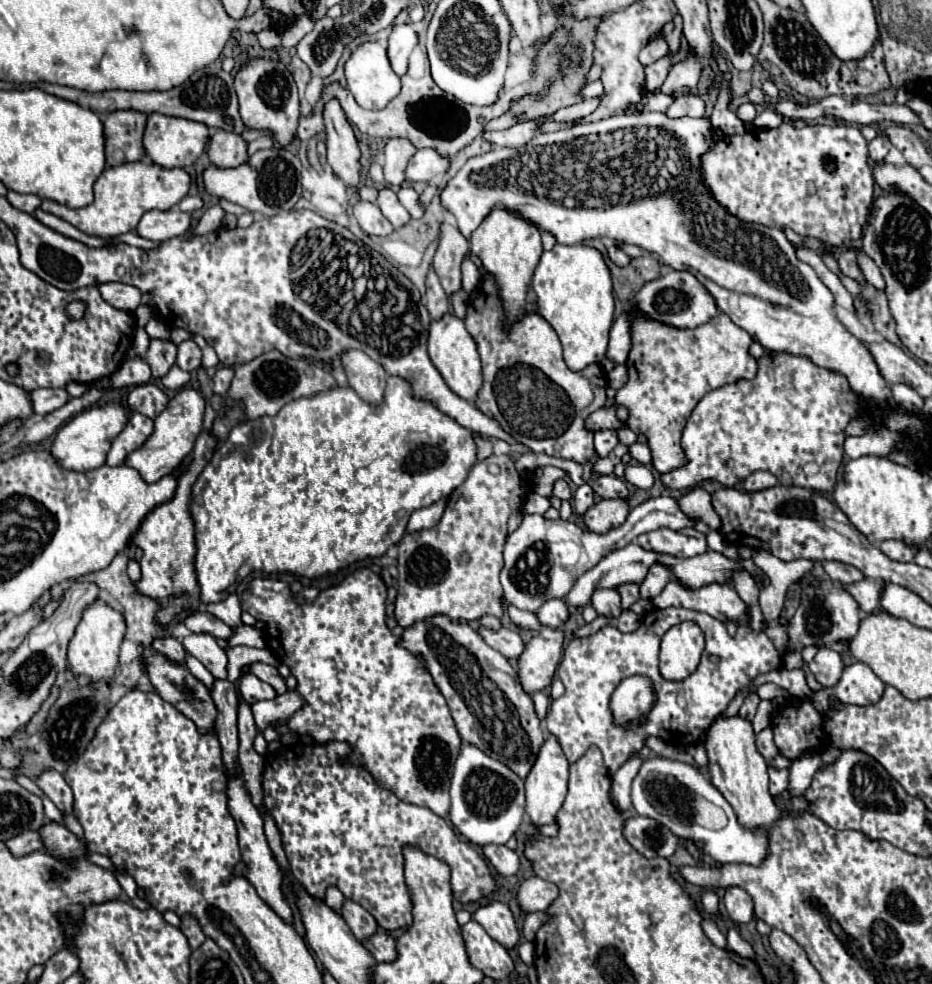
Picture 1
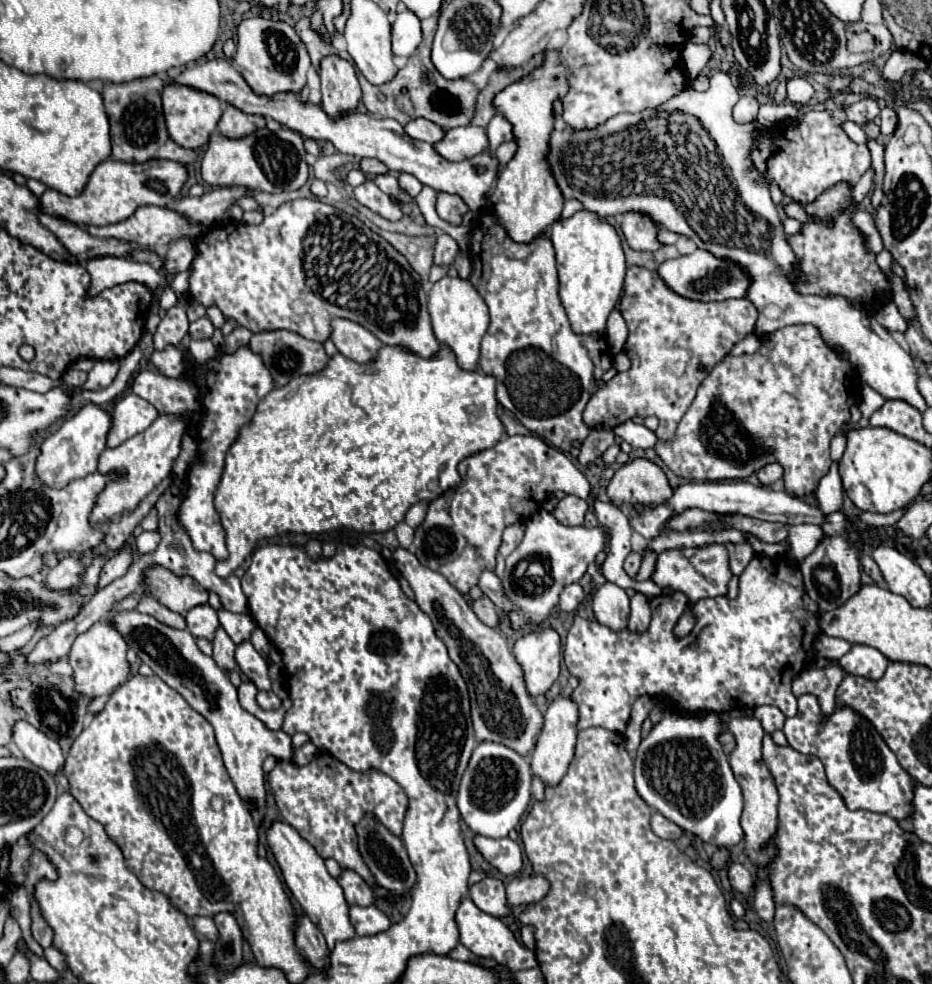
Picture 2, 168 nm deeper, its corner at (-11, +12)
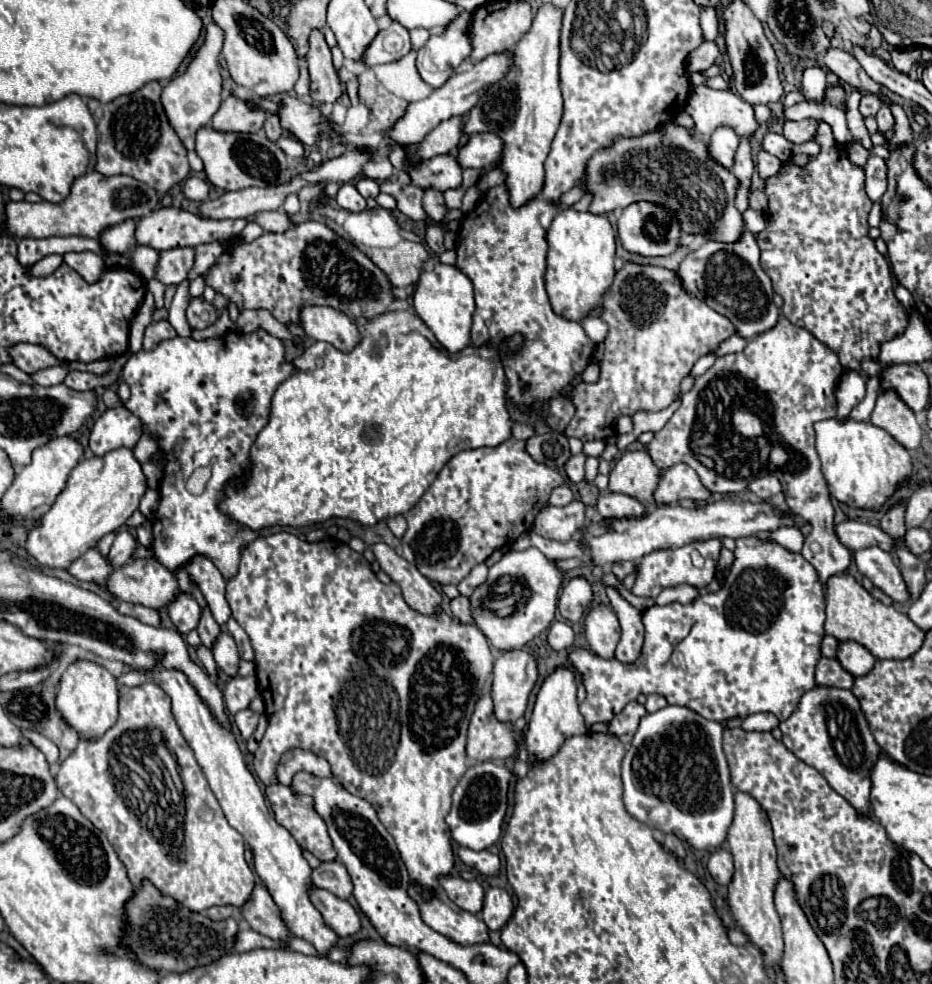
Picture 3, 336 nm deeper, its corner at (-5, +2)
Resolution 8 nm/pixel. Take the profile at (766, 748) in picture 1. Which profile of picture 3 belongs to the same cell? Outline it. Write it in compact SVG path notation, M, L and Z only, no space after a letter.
M769 712L751 714L741 724L741 728L747 730L747 732L771 732L777 726L779 726L779 720L773 714L769 714Z

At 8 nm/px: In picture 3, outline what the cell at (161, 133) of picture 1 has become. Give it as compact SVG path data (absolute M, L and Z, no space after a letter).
M217 24L207 26L205 46L199 48L193 62L187 66L185 74L173 78L161 94L161 104L169 118L171 128L183 142L187 150L195 146L195 132L203 126L211 124L211 118L221 106L221 74L219 74L219 54L223 48L223 30Z

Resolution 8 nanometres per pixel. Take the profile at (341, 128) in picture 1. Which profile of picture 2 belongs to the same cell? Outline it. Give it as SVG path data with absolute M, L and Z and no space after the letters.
M337 54L321 58L321 94L323 110L327 114L345 114L345 110L355 110L361 100L361 88L355 76L355 68Z

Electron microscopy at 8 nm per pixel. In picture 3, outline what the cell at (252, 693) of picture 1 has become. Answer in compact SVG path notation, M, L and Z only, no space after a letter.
M221 632L221 636L217 638L217 642L213 646L213 656L215 656L215 662L217 662L221 672L225 672L231 678L237 676L241 656L235 648L235 640L231 640L231 634Z

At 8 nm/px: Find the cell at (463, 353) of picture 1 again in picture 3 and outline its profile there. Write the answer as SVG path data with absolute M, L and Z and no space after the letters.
M439 262L435 270L423 272L413 294L413 306L417 316L449 354L457 354L471 344L471 316L475 312L473 286L457 268Z

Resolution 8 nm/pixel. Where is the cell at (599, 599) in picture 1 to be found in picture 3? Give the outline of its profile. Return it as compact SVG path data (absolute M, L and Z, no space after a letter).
M599 604L585 614L585 636L595 654L601 658L613 658L619 642L619 620L611 606Z

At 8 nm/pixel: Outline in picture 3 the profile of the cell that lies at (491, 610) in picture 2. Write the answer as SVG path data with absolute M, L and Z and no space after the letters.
M459 596L459 598L451 600L451 612L453 612L453 616L459 618L459 622L475 624L475 620L471 616L471 602L467 596Z

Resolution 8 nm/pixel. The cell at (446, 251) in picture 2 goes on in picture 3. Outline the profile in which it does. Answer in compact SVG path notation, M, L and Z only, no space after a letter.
M433 222L427 226L427 246L433 254L443 254L445 252L445 246L443 246L443 230Z

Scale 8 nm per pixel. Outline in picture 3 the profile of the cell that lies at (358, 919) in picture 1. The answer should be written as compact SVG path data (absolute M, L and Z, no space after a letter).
M321 862L321 866L313 870L313 884L317 888L329 890L331 894L343 900L353 896L353 884L349 872L341 862Z

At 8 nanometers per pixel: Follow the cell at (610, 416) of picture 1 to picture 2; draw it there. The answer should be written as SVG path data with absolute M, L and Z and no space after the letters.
M639 266L627 268L619 312L629 328L625 354L631 360L631 368L617 372L613 380L593 392L583 410L583 422L589 428L613 430L633 416L655 416L659 420L657 438L673 438L673 430L693 402L697 386L709 374L709 366L725 358L735 342L753 334L759 316L747 298L723 302L683 298L657 272Z

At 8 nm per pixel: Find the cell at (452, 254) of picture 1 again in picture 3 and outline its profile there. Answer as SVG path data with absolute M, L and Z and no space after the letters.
M425 190L423 208L429 214L429 218L435 220L435 222L443 222L447 218L447 206L445 206L445 198L443 198L441 192Z

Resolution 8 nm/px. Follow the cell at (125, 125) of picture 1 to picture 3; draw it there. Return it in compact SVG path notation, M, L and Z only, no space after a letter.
M149 82L141 90L129 96L119 96L107 104L91 98L87 106L95 118L99 132L95 170L105 176L133 176L165 194L173 184L179 184L189 176L191 166L187 160L185 146L167 122L159 96L159 82Z

